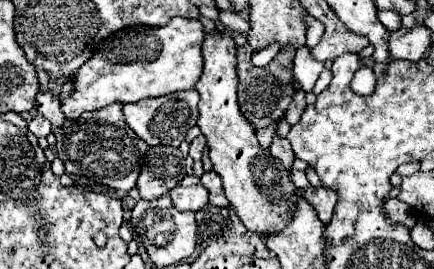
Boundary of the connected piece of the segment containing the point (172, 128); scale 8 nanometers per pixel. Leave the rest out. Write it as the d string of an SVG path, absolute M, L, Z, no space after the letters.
M190 89L190 91L178 91L178 93L170 93L164 97L154 97L154 99L144 99L138 103L128 103L124 105L124 115L126 115L126 123L128 127L148 145L170 145L170 147L178 147L188 129L196 125L198 121L198 91Z

